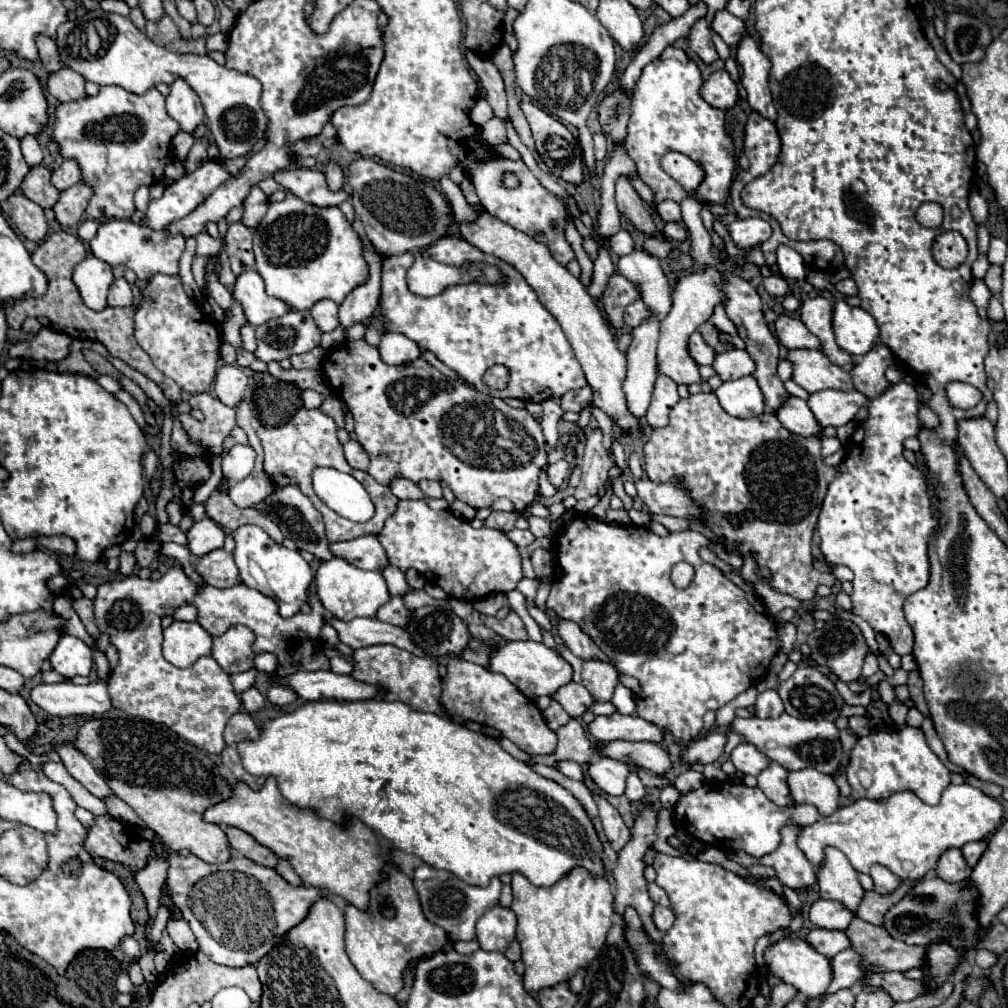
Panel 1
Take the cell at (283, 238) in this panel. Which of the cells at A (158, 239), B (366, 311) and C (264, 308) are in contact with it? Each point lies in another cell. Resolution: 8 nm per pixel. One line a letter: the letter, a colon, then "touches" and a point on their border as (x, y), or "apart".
A: apart
B: touches (361, 284)
C: touches (271, 294)

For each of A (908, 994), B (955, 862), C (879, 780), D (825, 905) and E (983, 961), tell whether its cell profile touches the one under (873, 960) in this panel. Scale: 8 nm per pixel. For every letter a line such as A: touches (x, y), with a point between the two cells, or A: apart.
A: touches (888, 971)
B: apart
C: apart
D: touches (850, 923)
E: apart

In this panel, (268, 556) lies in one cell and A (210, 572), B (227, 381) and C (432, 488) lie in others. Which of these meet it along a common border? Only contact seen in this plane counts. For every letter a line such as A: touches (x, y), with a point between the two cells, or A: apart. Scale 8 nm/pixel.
A: touches (236, 566)
B: apart
C: apart

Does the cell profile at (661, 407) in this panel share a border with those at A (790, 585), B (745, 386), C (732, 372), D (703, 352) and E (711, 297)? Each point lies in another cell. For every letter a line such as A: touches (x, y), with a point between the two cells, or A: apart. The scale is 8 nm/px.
A: touches (668, 415)
B: apart
C: apart
D: apart
E: touches (668, 376)

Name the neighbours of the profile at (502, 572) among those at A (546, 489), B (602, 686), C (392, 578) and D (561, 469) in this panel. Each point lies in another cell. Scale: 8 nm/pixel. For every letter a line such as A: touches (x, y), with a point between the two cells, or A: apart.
A: apart
B: apart
C: touches (397, 568)
D: apart

